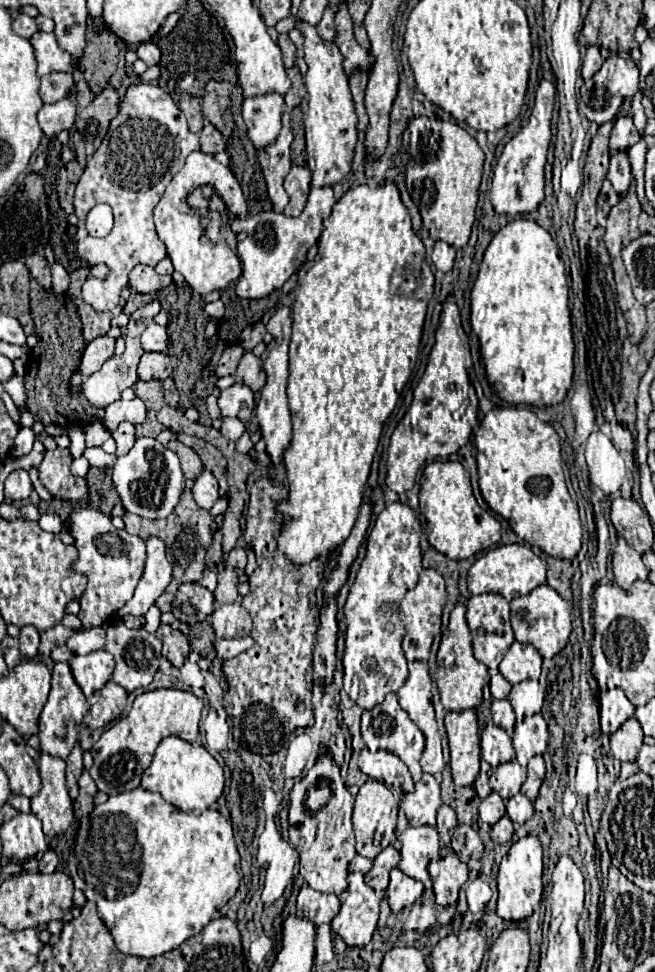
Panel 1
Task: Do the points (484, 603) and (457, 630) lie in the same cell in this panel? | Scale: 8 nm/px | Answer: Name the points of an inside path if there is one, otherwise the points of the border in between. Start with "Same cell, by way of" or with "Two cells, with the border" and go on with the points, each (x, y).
Two cells, with the border (466, 602), (466, 619), (473, 637), (472, 643), (475, 658), (485, 664), (491, 674)

